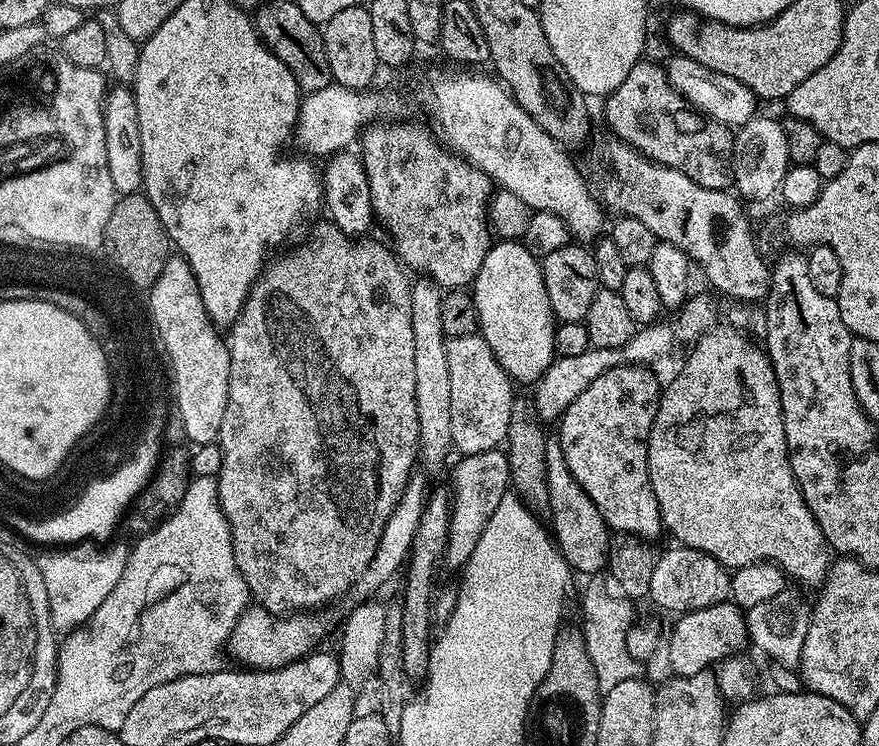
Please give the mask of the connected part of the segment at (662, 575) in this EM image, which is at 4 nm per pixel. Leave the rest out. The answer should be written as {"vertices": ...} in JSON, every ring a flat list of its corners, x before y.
{"vertices":[[672,546,669,552,659,553,650,577,648,596,660,608,673,614,702,610,704,607,727,601,732,594,729,569,714,557,693,548]]}

